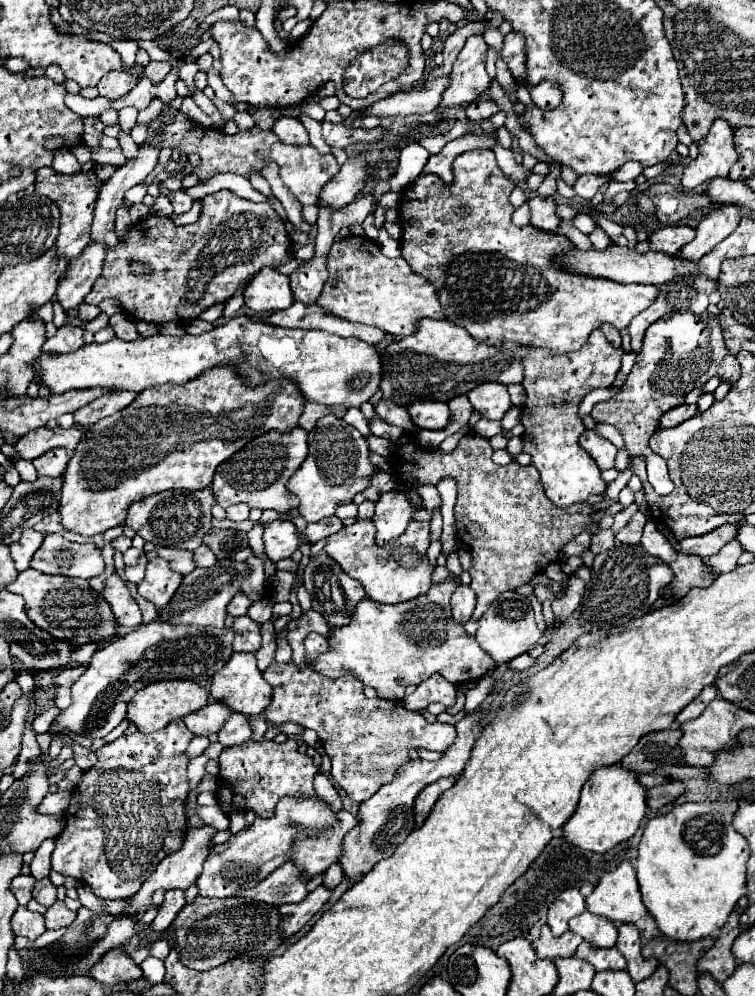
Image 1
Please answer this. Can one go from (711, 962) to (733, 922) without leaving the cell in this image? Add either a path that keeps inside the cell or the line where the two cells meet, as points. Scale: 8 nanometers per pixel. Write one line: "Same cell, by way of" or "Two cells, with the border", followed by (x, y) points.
Same cell, by way of (718, 962)

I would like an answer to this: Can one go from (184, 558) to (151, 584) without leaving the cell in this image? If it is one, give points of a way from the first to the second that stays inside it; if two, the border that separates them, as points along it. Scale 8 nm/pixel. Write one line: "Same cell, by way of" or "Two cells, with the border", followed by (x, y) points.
Two cells, with the border (158, 555), (161, 558), (164, 558), (171, 565), (171, 568), (176, 573), (182, 574), (184, 577)

